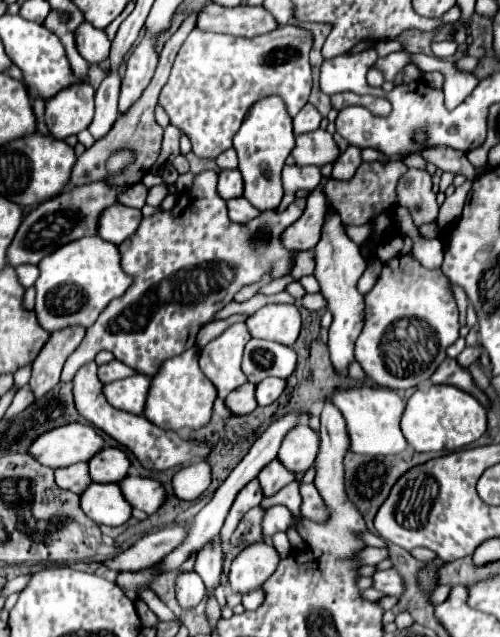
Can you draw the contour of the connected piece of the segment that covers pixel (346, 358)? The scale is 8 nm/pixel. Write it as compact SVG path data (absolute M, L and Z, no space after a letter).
M338 214L324 220L322 238L316 244L314 254L316 254L314 276L320 282L320 292L326 298L328 310L334 316L332 326L330 326L330 340L328 340L330 360L332 360L336 374L346 376L350 364L354 362L354 346L356 346L356 340L364 326L364 298L358 292L356 284L358 284L362 272L366 270L366 260L362 258L360 248L346 236Z

